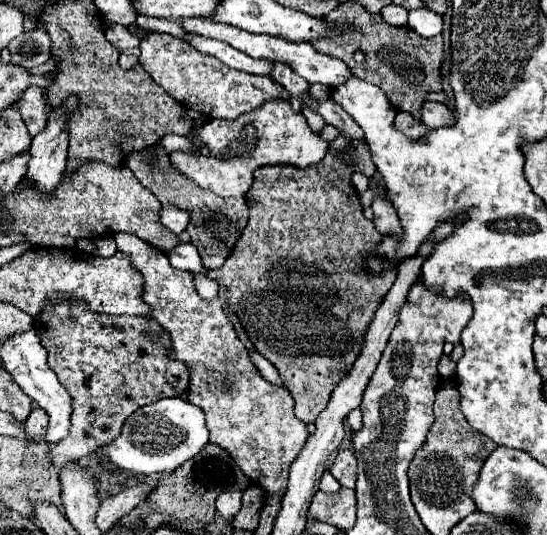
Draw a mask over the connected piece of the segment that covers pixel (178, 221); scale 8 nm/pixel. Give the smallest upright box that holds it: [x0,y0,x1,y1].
[160,205,190,235]

